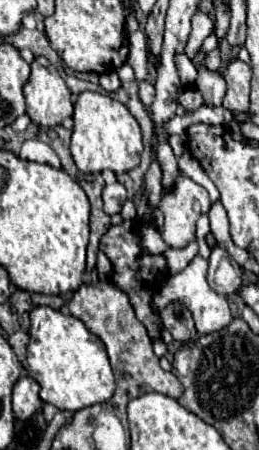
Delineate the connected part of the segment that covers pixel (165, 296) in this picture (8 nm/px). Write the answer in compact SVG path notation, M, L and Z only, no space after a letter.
M195 255L193 261L191 261L183 271L175 273L173 277L169 277L167 283L165 283L165 287L161 287L159 293L155 293L155 297L153 297L153 307L155 307L157 311L161 311L161 309L165 309L169 303L173 303L173 301L179 301L181 305L187 305L187 309L189 309L191 315L193 315L195 327L197 327L197 331L199 331L201 335L213 333L213 331L219 331L219 329L227 327L227 325L231 323L231 319L233 319L233 317L231 317L229 303L227 303L227 299L225 299L223 295L215 293L215 291L209 287L205 275L207 275L207 259L203 259L201 255Z

